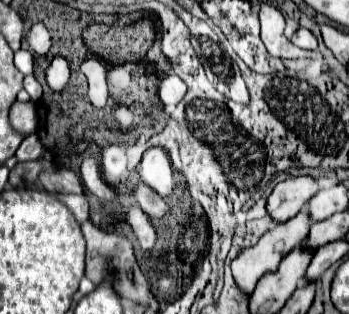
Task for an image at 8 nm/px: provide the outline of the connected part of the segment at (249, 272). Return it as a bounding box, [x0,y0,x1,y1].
[233,209,309,297]

